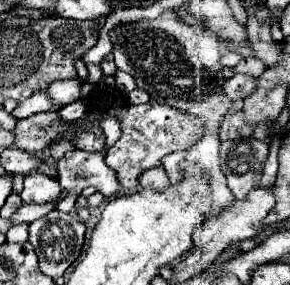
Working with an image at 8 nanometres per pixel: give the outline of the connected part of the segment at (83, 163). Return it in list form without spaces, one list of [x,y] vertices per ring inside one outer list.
[[[106,151],[67,152],[57,160],[59,168],[59,184],[69,192],[61,202],[57,202],[56,210],[71,212],[79,192],[87,186],[95,186],[103,196],[115,196],[121,192],[121,184],[117,182],[115,172],[105,164]]]

